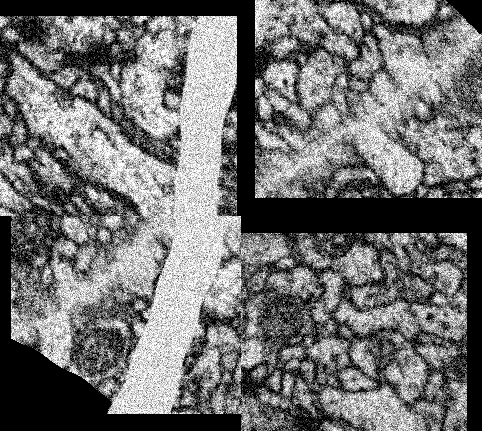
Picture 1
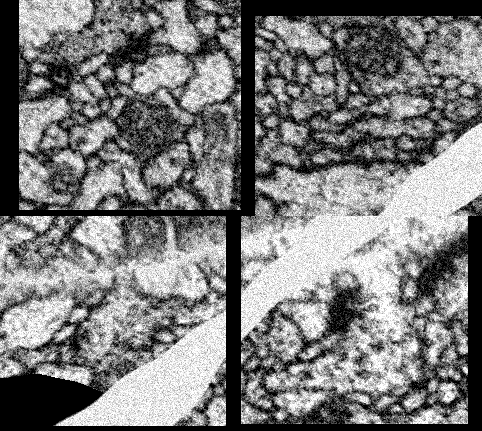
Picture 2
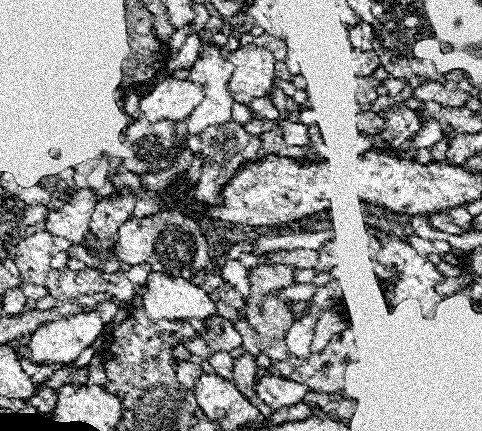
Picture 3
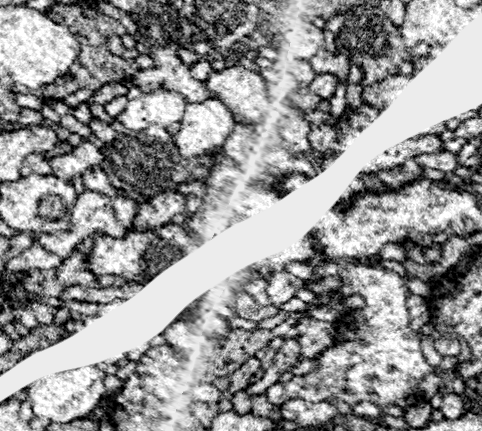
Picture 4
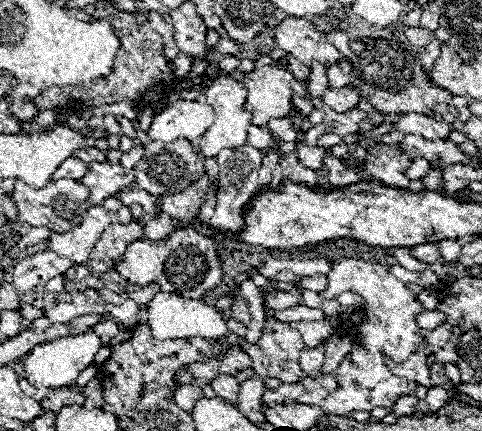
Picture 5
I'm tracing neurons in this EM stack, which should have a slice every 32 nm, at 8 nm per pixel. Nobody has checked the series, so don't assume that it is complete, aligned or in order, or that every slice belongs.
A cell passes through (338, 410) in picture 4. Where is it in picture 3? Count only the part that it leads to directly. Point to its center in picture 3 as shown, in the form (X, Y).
(277, 394)

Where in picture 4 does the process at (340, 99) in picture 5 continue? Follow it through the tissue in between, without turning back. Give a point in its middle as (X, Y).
(324, 86)

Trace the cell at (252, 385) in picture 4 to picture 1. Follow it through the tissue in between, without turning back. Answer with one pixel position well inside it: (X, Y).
(314, 81)

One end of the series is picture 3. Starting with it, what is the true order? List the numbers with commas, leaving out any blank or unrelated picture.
3, 5, 1, 2, 4

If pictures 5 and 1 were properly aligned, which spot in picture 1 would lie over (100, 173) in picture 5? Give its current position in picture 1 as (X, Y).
(330, 357)

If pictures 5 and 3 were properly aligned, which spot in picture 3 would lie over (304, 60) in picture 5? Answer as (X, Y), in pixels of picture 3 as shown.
(281, 39)

